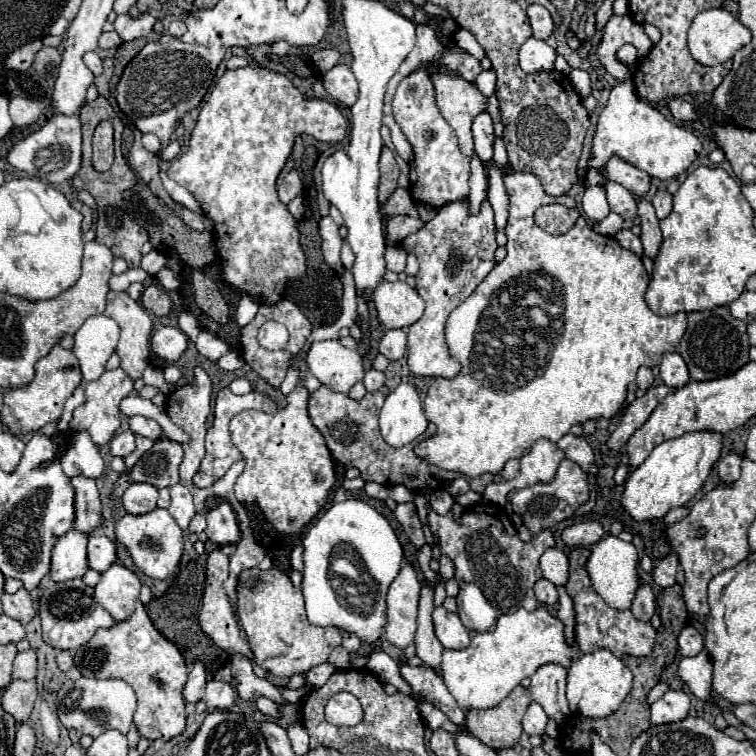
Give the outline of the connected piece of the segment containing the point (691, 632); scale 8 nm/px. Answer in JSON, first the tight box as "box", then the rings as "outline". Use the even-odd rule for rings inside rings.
{"box":[679,626,703,656],"outline":[[[685,626],[679,634],[679,652],[681,656],[695,656],[703,650],[703,636],[695,626]]]}

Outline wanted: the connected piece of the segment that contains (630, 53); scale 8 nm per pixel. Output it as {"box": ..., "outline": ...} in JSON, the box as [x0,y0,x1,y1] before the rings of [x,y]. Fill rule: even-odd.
{"box":[617,44,637,64],"outline":[[[623,44],[617,52],[617,58],[623,62],[623,64],[635,64],[637,60],[637,48],[633,44]]]}

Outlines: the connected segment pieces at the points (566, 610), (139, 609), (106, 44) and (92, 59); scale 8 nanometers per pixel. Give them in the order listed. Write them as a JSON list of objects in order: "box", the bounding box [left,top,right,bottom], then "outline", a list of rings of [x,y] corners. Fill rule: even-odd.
[{"box":[557,586,575,642],"outline":[[[557,586],[559,592],[559,610],[557,616],[561,616],[561,620],[565,620],[565,636],[569,642],[573,642],[573,630],[575,630],[575,608],[573,608],[573,600],[567,594],[567,590],[563,586]]]},{"box":[75,600,187,740],"outline":[[[139,600],[131,618],[107,630],[97,630],[95,636],[77,650],[75,658],[83,676],[121,678],[135,690],[135,726],[147,740],[171,740],[185,730],[185,700],[181,696],[187,680],[185,660],[177,646],[157,632]]]},{"box":[99,30,121,48],"outline":[[[115,30],[113,32],[103,32],[99,36],[99,48],[113,48],[113,46],[119,46],[119,44],[121,44],[121,38]]]},{"box":[83,52,103,76],"outline":[[[87,52],[85,56],[83,56],[83,62],[85,62],[85,66],[97,76],[97,74],[101,74],[103,72],[103,66],[101,66],[101,58],[95,54],[95,52]]]}]

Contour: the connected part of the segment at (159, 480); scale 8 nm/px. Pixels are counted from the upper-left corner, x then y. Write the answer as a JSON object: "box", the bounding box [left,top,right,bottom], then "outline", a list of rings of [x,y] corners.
{"box":[129,440,183,488],"outline":[[[157,440],[129,470],[129,482],[147,482],[155,488],[175,486],[179,482],[179,464],[183,448],[173,440]]]}

